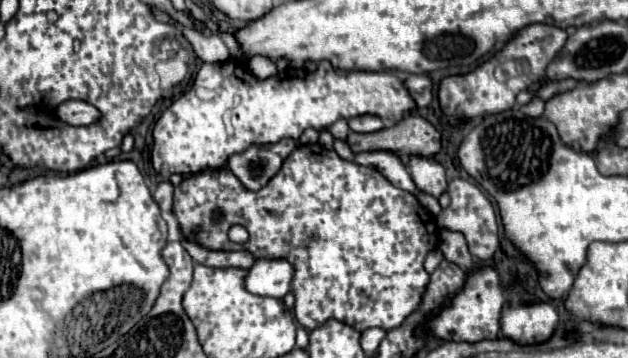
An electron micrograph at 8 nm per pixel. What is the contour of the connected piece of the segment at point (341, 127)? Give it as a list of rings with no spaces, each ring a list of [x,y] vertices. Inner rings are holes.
[[[338,119],[334,125],[330,125],[330,129],[328,129],[330,133],[332,133],[332,137],[334,139],[346,139],[346,135],[348,135],[348,123],[346,123],[346,119]]]

